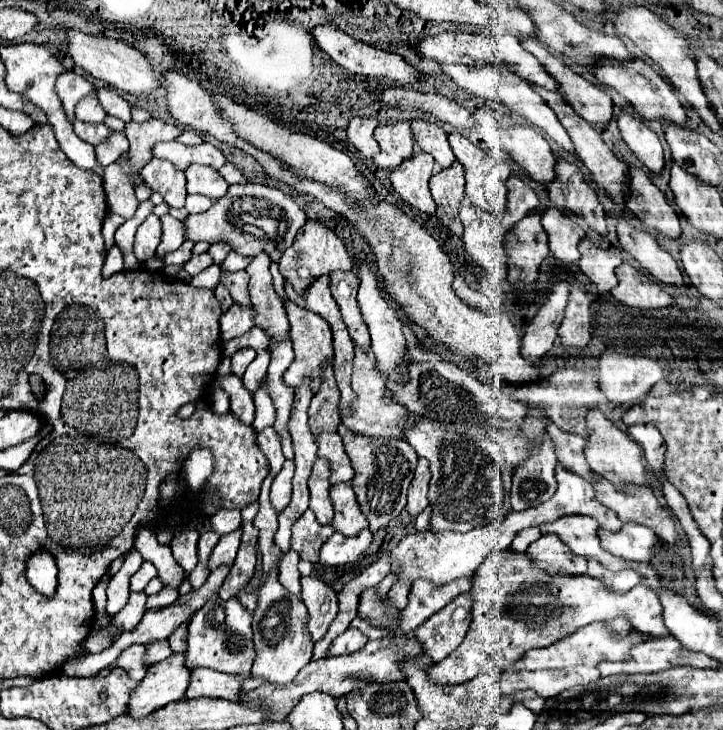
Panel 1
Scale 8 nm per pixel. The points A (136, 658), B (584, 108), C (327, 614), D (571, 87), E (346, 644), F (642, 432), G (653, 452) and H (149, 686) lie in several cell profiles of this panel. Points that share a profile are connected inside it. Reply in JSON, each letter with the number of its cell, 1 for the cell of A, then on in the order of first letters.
{"A":1,"B":2,"C":3,"D":2,"E":4,"F":5,"G":5,"H":6}

